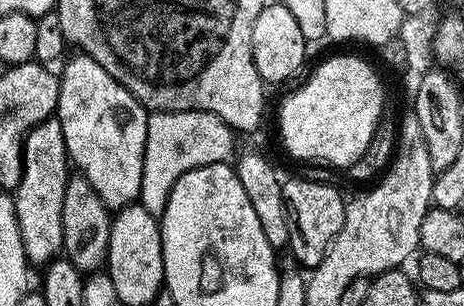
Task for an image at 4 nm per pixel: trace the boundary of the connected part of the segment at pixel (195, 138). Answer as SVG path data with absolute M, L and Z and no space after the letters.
M188 108L148 113L145 160L138 205L145 207L150 214L162 215L173 184L177 184L177 180L185 176L187 171L218 162L230 163L236 154L234 132L227 127L225 119L218 118L210 109Z

